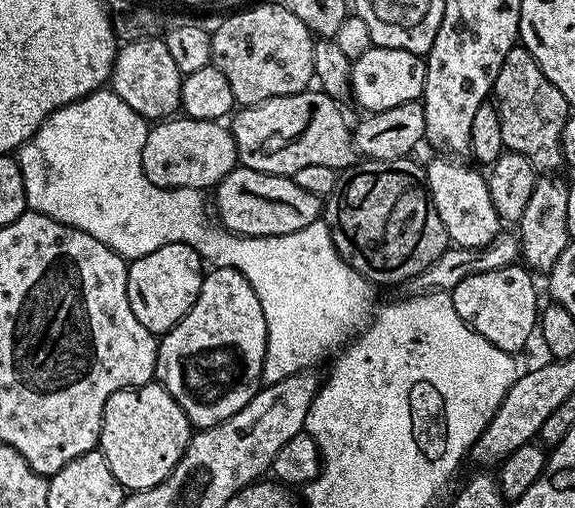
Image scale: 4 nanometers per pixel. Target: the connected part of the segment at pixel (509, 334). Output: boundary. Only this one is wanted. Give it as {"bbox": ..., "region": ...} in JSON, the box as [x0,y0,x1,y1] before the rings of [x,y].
{"bbox":[450,265,540,353],"region":[[[511,265],[484,273],[476,273],[464,277],[464,281],[460,281],[460,285],[454,287],[450,292],[450,300],[454,303],[456,313],[460,313],[462,320],[473,331],[480,333],[488,341],[492,341],[492,345],[496,345],[496,349],[518,353],[521,352],[521,347],[529,341],[530,334],[533,331],[535,334],[540,323],[540,302],[538,303],[538,291],[534,288],[533,278],[535,279],[535,276],[522,265]]]}

